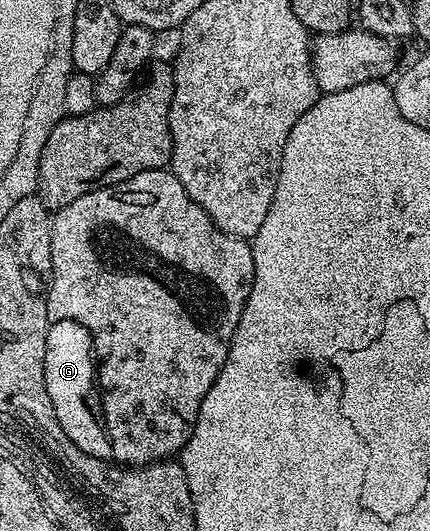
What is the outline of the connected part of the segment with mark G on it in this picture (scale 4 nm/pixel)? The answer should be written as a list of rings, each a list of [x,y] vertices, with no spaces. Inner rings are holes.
[[[72,319],[51,321],[45,336],[44,374],[48,398],[64,434],[89,457],[110,460],[110,436],[95,409],[93,412],[88,404],[88,398],[96,388],[96,353],[91,332]]]

